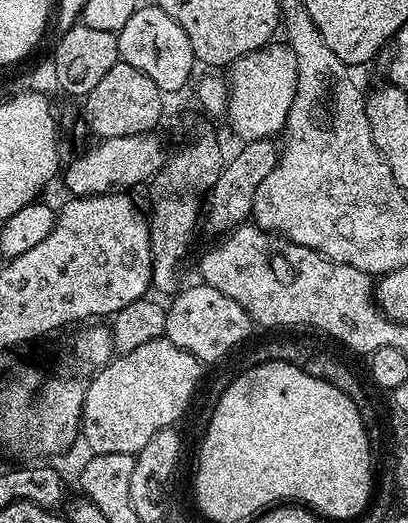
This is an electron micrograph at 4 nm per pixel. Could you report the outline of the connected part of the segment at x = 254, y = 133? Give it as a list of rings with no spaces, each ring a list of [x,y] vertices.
[[[273,41],[229,64],[226,71],[228,105],[225,114],[241,142],[252,143],[271,138],[274,133],[279,134],[283,130],[297,91],[297,75],[297,57],[292,47],[284,41]]]

